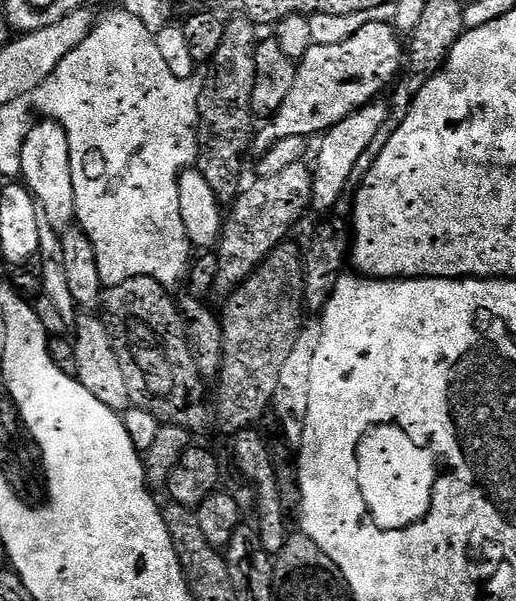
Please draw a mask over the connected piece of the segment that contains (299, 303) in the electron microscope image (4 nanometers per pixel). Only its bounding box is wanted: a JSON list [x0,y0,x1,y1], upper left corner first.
[214,241,306,431]

